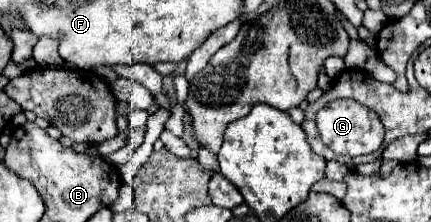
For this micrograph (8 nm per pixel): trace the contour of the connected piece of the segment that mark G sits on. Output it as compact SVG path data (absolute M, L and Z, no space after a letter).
M342 100L342 102L330 102L328 108L322 108L316 116L320 136L324 144L334 152L334 154L348 154L348 156L360 156L360 154L370 154L380 148L384 140L384 127L378 115L360 106L358 102L352 100Z

